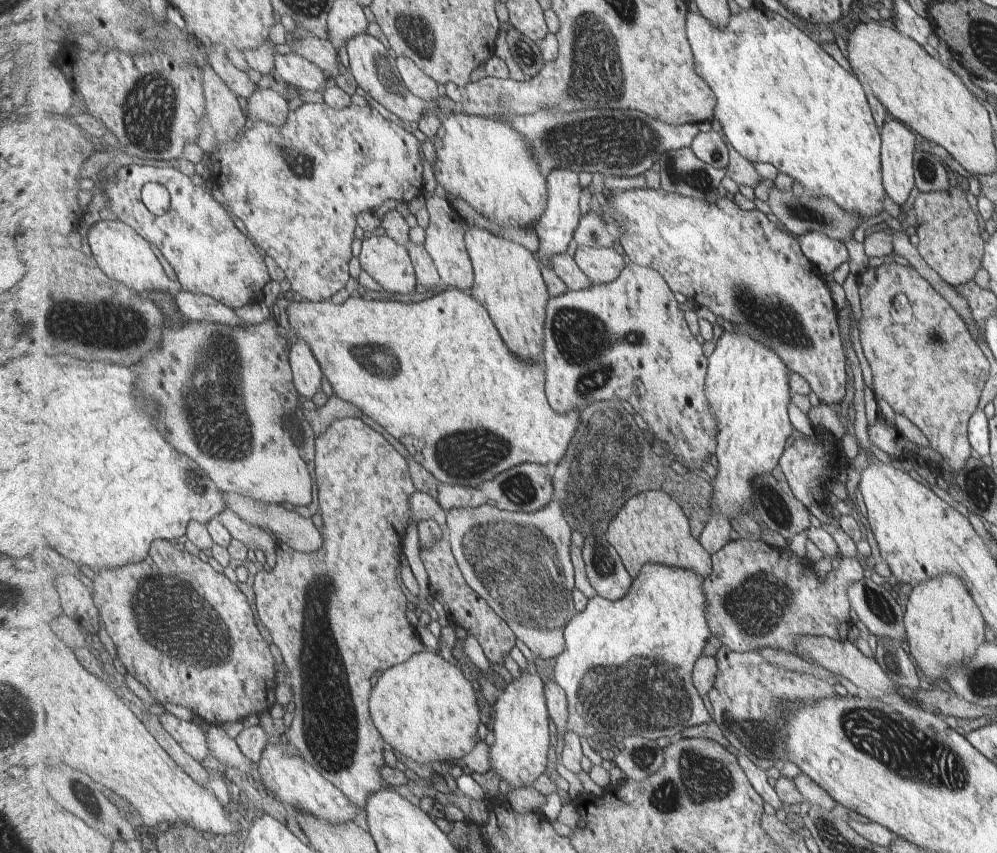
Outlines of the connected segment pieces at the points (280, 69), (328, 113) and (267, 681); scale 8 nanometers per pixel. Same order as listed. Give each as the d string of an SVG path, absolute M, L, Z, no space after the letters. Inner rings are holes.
M294 52L276 56L275 72L294 87L321 93L326 88L324 70Z
M304 103L296 111L289 115L289 121L283 126L274 126L267 122L260 121L248 130L245 136L238 137L233 142L223 143L222 137L218 136L218 141L222 144L213 149L208 154L208 159L212 166L211 178L218 183L224 192L223 206L232 211L246 225L250 238L256 242L266 253L274 258L278 265L286 272L287 279L292 284L294 291L302 295L304 299L321 302L329 301L334 294L338 294L342 288L346 288L350 282L350 262L352 262L352 244L356 238L356 228L359 226L360 214L375 211L388 200L397 200L404 203L412 202L418 194L423 193L424 186L424 162L422 162L422 144L424 137L419 132L408 132L402 124L388 120L382 112L378 112L375 103L370 103L366 107L355 106L339 110L323 104Z
M160 539L151 547L151 554L142 563L128 563L122 567L104 568L100 572L96 572L92 580L94 590L93 598L95 604L101 613L101 620L104 628L113 639L119 658L128 667L127 670L132 674L152 696L160 703L175 703L191 709L196 717L208 721L210 724L232 723L243 721L248 714L262 715L269 712L276 704L276 660L270 648L270 642L264 640L258 622L256 622L256 614L254 608L250 606L248 596L242 592L242 588L238 584L234 584L226 574L219 574L208 564L204 562L200 556L190 554L188 550L180 550L178 546L172 546L172 542Z

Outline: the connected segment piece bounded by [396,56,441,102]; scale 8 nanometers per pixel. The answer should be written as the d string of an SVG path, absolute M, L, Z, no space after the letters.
M398 56L396 62L401 79L410 91L430 102L436 102L436 100L441 98L440 90L438 90L440 88L438 86L439 83L414 60Z

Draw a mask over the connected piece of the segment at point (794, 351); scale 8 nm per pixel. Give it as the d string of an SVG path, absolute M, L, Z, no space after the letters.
M663 187L661 189L614 190L609 204L612 209L615 209L619 213L620 217L623 217L622 228L625 233L621 238L621 245L631 261L642 267L651 267L658 270L676 293L684 294L688 300L696 303L697 306L705 305L716 316L722 316L724 320L730 321L736 328L740 326L753 338L768 343L785 359L785 362L793 373L799 373L810 382L814 393L824 403L842 405L850 397L853 388L852 373L848 358L846 358L846 346L844 346L844 340L842 340L840 322L838 322L838 312L841 304L839 304L839 300L836 300L838 297L835 295L835 292L830 292L830 286L828 286L828 282L822 276L823 274L804 253L802 244L798 242L798 238L795 240L793 234L783 227L772 215L764 214L764 212L760 212L757 209L752 210L752 212L746 212L727 193L721 196L721 200L718 203L712 204L677 193L667 193Z

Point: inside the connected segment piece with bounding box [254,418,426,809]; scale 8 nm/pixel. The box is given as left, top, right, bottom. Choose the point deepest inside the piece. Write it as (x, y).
(342, 614)

